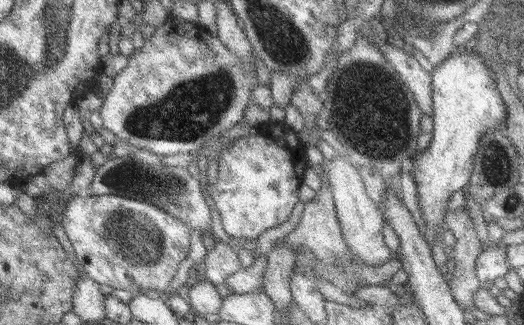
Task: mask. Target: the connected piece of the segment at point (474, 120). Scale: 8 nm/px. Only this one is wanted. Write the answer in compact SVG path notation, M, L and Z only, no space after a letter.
M469 49L452 52L443 63L433 67L430 73L432 138L422 152L417 152L409 159L410 173L416 187L416 203L422 213L421 235L430 245L438 230L443 229L442 215L447 209L448 197L468 183L478 140L488 130L502 131L506 107L496 91L493 78L481 58Z

